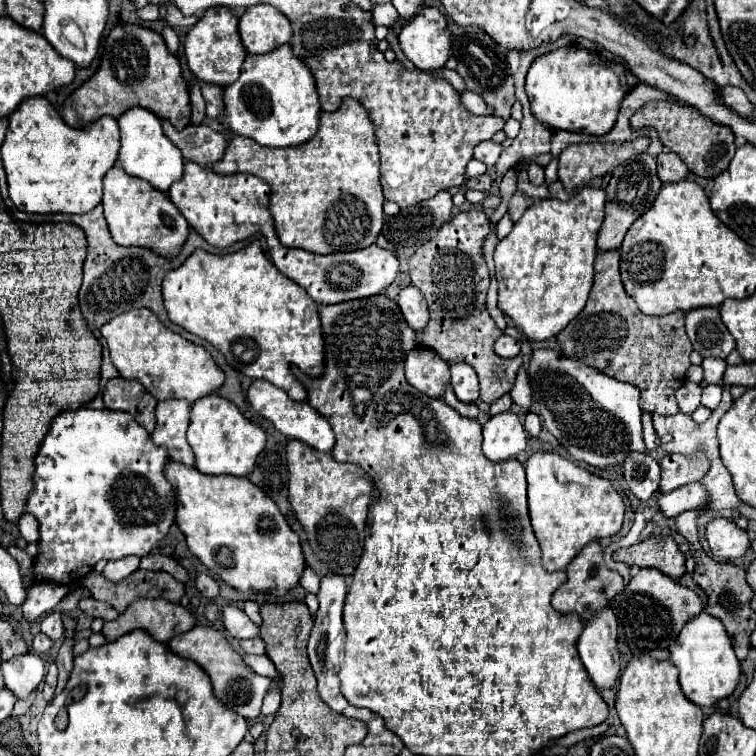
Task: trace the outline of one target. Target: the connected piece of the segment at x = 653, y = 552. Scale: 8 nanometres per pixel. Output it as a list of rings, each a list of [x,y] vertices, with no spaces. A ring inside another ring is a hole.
[[[667,534],[649,536],[635,546],[619,548],[613,552],[613,560],[639,568],[657,568],[671,578],[679,578],[685,572],[685,556],[677,542]]]

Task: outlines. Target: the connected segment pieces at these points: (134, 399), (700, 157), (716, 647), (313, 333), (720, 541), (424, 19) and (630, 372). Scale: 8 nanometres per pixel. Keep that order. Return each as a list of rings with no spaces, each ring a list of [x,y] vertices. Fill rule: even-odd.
[[[111,378],[103,390],[103,404],[111,410],[129,412],[147,432],[155,428],[155,404],[157,400],[137,380]]]
[[[653,100],[641,106],[631,116],[631,128],[639,130],[643,126],[651,126],[659,132],[659,140],[667,150],[673,150],[681,156],[691,172],[697,176],[717,176],[719,172],[727,170],[733,154],[735,154],[735,136],[727,126],[715,124],[709,118],[701,116],[693,106],[685,106],[671,100]]]
[[[707,612],[693,616],[693,620],[685,624],[677,640],[673,640],[669,646],[669,662],[673,662],[679,670],[679,684],[683,694],[697,706],[713,706],[717,700],[733,694],[741,674],[739,660],[723,624]]]
[[[259,240],[223,256],[197,248],[179,268],[165,274],[163,298],[171,322],[211,342],[237,372],[269,380],[293,400],[303,402],[307,394],[291,374],[291,364],[309,376],[321,376],[323,372],[317,304],[267,260]]]
[[[713,518],[705,528],[705,538],[713,556],[721,560],[737,560],[749,548],[747,532],[737,528],[737,524],[729,518]]]
[[[423,6],[419,12],[403,22],[399,30],[399,46],[403,56],[413,62],[419,70],[443,68],[449,58],[447,20],[437,8]]]
[[[599,252],[595,258],[595,280],[593,288],[589,294],[589,300],[585,308],[557,334],[557,346],[563,356],[571,360],[579,360],[591,368],[597,368],[599,372],[621,380],[635,384],[641,392],[641,408],[643,412],[653,412],[653,414],[663,414],[671,416],[677,414],[677,402],[675,402],[675,392],[685,384],[685,372],[689,370],[689,354],[693,352],[691,342],[685,334],[685,324],[683,324],[683,314],[685,312],[673,312],[667,316],[647,316],[643,314],[637,304],[625,294],[621,276],[619,276],[619,252]]]

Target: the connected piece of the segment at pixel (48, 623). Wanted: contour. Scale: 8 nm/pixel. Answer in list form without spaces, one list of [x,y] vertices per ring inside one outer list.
[[[49,612],[43,620],[41,620],[41,632],[45,636],[49,636],[53,642],[59,640],[63,636],[63,624],[61,624],[61,614],[59,612]]]

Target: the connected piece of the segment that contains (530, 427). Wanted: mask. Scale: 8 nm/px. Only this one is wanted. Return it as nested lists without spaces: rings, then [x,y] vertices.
[[[527,412],[527,418],[525,418],[523,426],[525,426],[525,432],[529,436],[539,436],[539,430],[541,430],[541,418],[539,418],[539,414]]]

